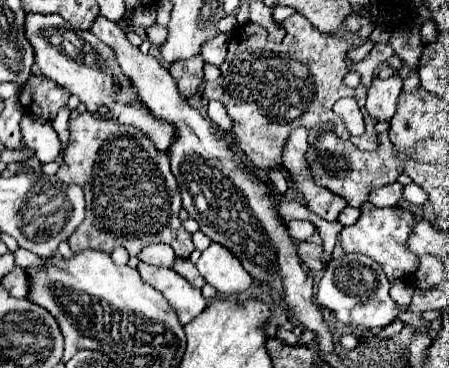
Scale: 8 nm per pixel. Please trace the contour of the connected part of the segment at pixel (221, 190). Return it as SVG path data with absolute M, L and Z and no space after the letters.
M98 16L90 32L114 50L122 72L130 76L132 86L152 116L174 126L174 140L168 150L170 164L182 192L182 208L200 224L200 232L204 232L212 242L226 246L252 278L276 288L298 322L316 332L320 352L332 352L332 336L312 298L314 274L302 260L298 260L294 238L288 234L286 224L274 206L272 188L256 176L254 168L240 156L238 150L234 150L230 140L182 98L170 72L154 56L142 54L136 46L132 46L126 32L116 22Z

